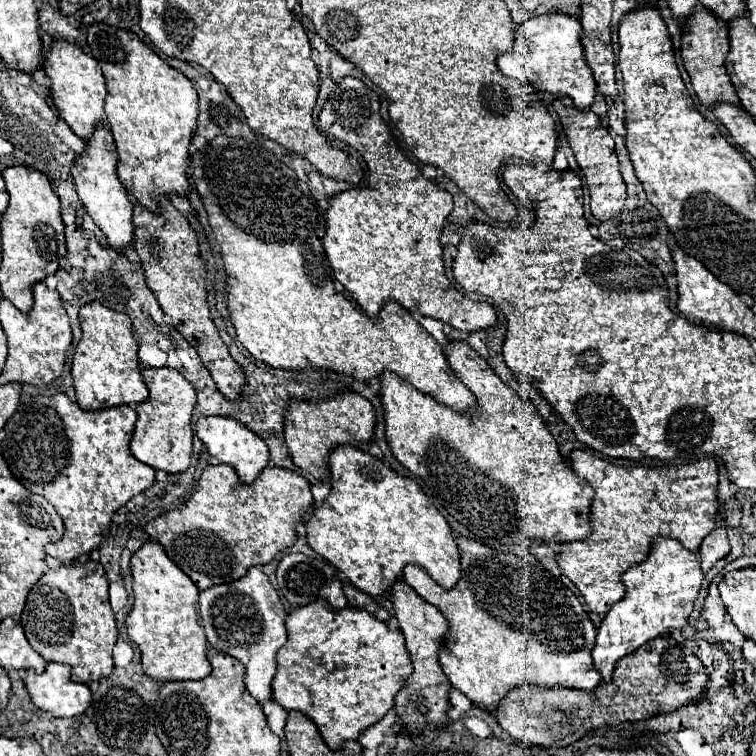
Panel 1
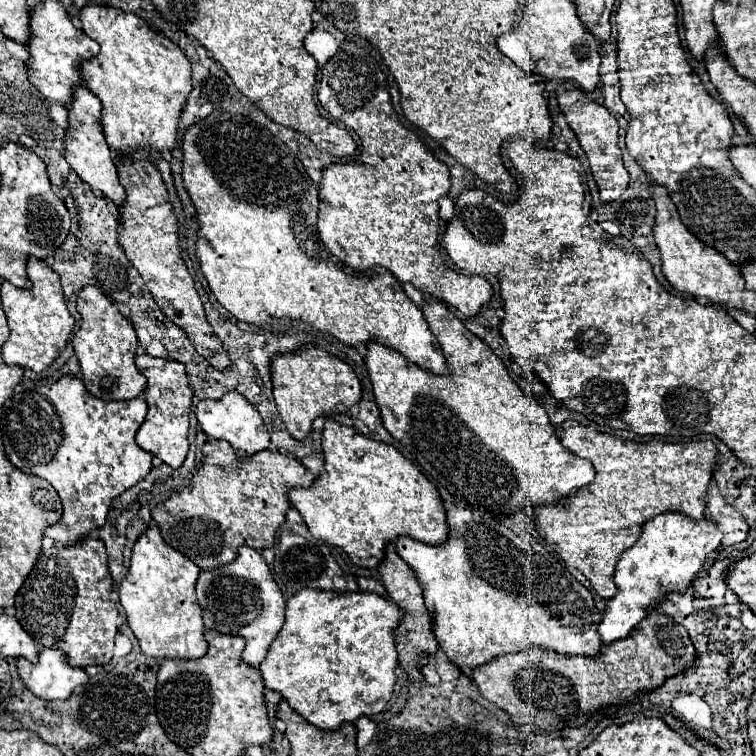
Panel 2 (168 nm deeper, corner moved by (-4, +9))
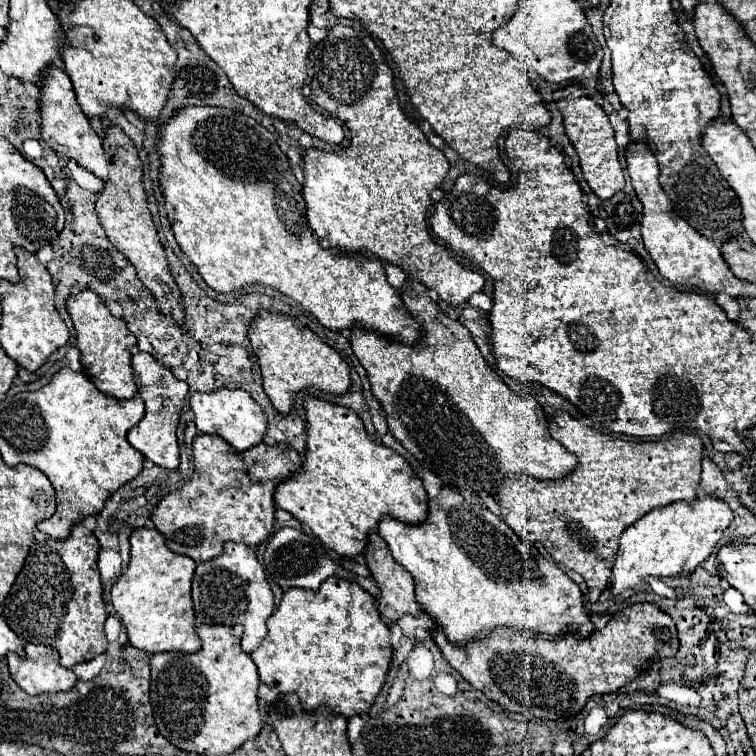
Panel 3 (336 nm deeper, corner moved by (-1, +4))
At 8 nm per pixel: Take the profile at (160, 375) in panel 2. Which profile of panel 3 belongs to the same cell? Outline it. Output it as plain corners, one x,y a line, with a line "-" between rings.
139,352
133,356
133,372
137,378
139,396
145,402
145,416
135,428
129,430
127,440
135,450
139,450
153,464
175,470
179,466
179,444
177,444
175,430
179,424
183,400
189,392
187,382
177,380
169,368
161,366
151,354
145,354
145,352

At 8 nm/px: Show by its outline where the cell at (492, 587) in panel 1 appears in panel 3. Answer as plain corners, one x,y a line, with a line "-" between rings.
443,486
441,492
439,492
439,498
431,498
429,500
429,518
421,524
405,524
393,516
383,516
381,522
379,522
379,534
381,538
387,542
387,548
393,556
393,560
397,564
401,564
415,580
415,596
417,596
417,602
421,604
421,608
431,614
431,618
439,624
439,628
445,632
445,636
451,640
451,642
469,642
471,638
485,638
493,628
497,626
511,626
511,628
525,628
525,630
531,630
531,632
547,632
547,634
557,634
565,628
573,628
579,632
581,638
587,638
595,628
589,620
589,614
585,612
583,608
583,598
581,598
581,590
579,586
553,562
549,562
531,542
525,542
521,540
503,520
499,520
491,510
487,510
485,506
481,504
471,504
467,502
459,492
453,492
449,486

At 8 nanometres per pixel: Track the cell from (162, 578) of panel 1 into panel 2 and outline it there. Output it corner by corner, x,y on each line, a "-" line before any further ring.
148,527
132,547
130,571
126,581
120,583
120,603
144,655
158,661
200,659
206,655
202,609
194,591
198,573
200,569
188,557
162,541
158,527

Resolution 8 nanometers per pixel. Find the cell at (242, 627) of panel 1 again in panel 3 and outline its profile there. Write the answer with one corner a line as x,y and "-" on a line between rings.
225,542
223,554
213,560
199,562
193,576
193,606
197,624
243,624
243,650
251,654
263,642
267,634
265,622
275,610
273,592
253,548

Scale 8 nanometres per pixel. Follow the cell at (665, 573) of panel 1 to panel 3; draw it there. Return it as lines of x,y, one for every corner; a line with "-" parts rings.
697,494
693,502
671,502
667,506
655,508
653,512
647,512
643,518
639,518
635,524
625,528
619,544
619,554
613,566
613,576
611,576
611,592
619,596
625,590
635,590
645,576
675,576
679,572
687,574
693,572
697,564
707,560
713,554
715,544
723,536
723,530
733,522
735,514
729,508
727,502
723,502
715,494

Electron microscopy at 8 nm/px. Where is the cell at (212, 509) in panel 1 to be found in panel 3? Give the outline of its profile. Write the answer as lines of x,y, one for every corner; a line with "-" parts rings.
211,434
193,438
193,478
179,490
169,492
153,510
153,524
165,536
167,548
205,562
221,554
225,542
243,542
259,546
273,530
275,488
285,476
301,468
301,454
291,446
257,446
237,452
225,440

